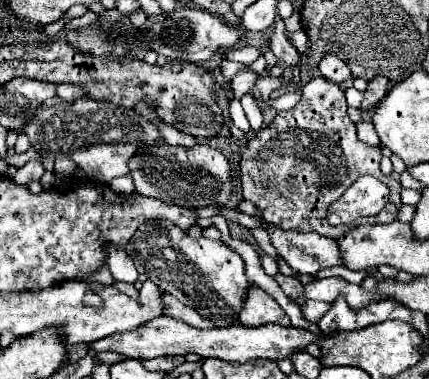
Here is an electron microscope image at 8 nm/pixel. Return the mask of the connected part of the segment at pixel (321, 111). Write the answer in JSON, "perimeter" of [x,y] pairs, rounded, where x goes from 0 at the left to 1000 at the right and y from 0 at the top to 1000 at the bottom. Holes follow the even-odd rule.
{"perimeter":[[[730,206],[720,211],[706,232],[706,259],[702,269],[669,290],[650,296],[641,317],[604,343],[585,369],[576,369],[571,385],[557,385],[557,475],[562,475],[562,507],[571,528],[585,528],[613,565],[613,575],[641,596],[655,602],[697,602],[697,612],[739,612],[758,628],[786,631],[809,617],[823,602],[846,591],[902,591],[925,580],[925,554],[935,544],[930,507],[935,485],[921,480],[907,464],[893,464],[883,449],[888,427],[888,391],[883,385],[860,385],[832,364],[828,327],[809,306],[809,269],[804,269],[804,243],[772,211],[762,206]],[[846,459],[874,464],[902,485],[911,501],[907,533],[883,565],[869,573],[837,575],[814,594],[772,596],[762,586],[762,549],[795,522],[795,512]]]}

